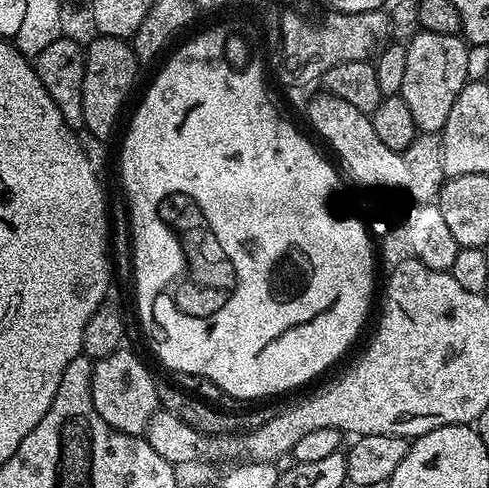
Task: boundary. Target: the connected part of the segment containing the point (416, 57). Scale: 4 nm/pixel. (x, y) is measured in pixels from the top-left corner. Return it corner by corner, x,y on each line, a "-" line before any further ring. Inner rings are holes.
419,30
405,44
408,66
404,68
404,85
401,96
408,101
412,121
416,121
419,132
438,133
448,121
448,113
460,89
471,78
470,51
465,38
-
470,50
470,51
469,51

